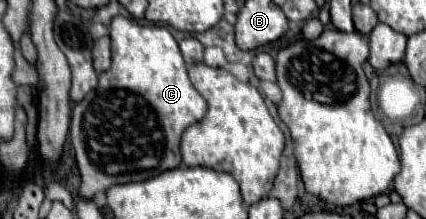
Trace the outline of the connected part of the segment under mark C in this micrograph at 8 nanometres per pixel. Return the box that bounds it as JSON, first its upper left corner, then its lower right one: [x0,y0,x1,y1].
[71,16,207,194]

